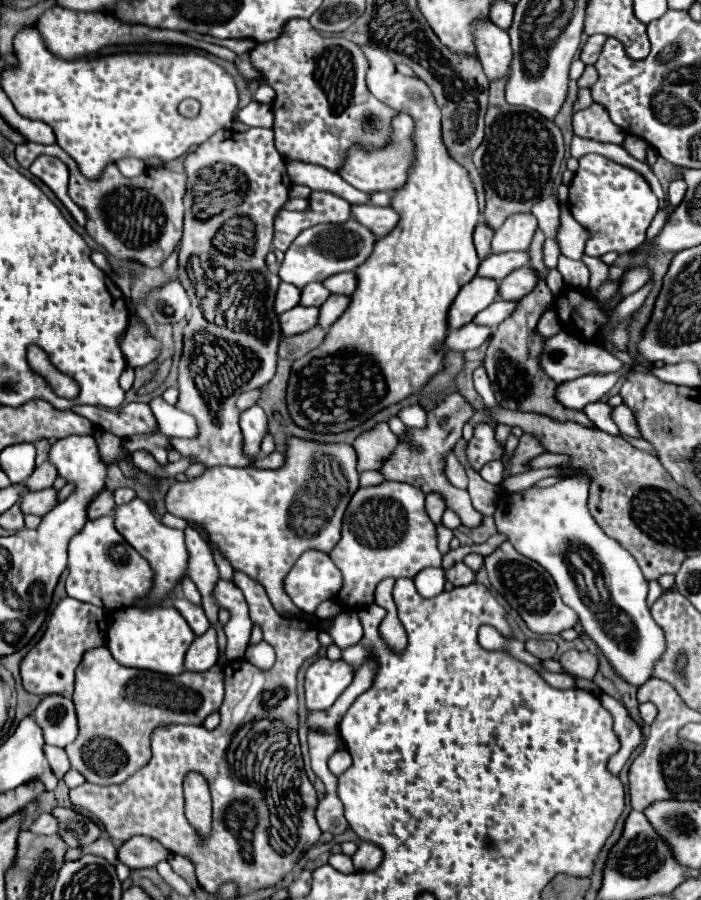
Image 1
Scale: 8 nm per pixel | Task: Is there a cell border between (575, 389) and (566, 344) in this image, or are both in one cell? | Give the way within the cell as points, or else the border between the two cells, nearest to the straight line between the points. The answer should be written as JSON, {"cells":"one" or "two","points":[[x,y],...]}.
{"cells":"two","points":[[559,385],[576,378],[581,378],[583,375],[614,373],[625,365]]}

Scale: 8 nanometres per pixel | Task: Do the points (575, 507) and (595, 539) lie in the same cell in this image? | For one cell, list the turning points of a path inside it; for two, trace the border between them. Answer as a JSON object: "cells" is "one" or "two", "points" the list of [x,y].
{"cells":"one","points":[[579,523]]}

